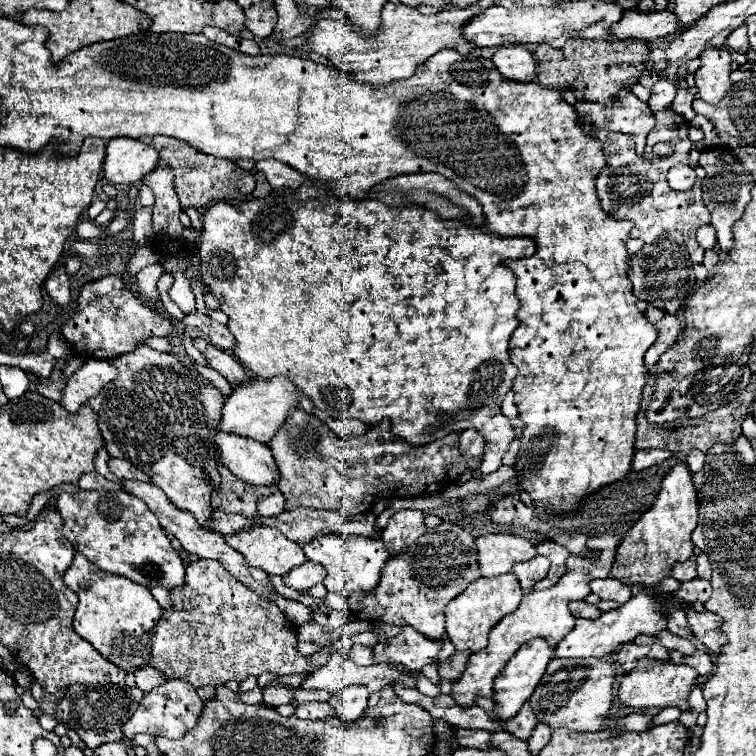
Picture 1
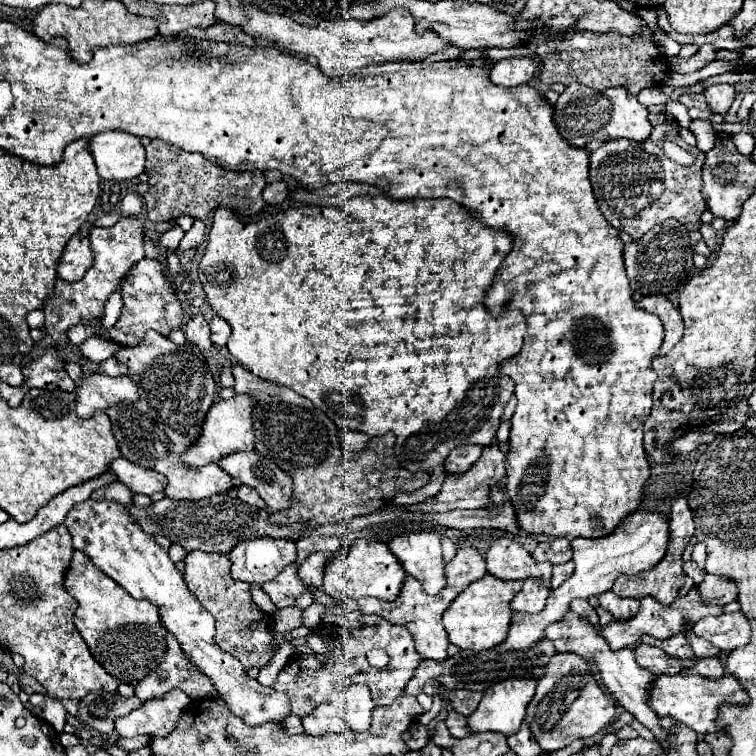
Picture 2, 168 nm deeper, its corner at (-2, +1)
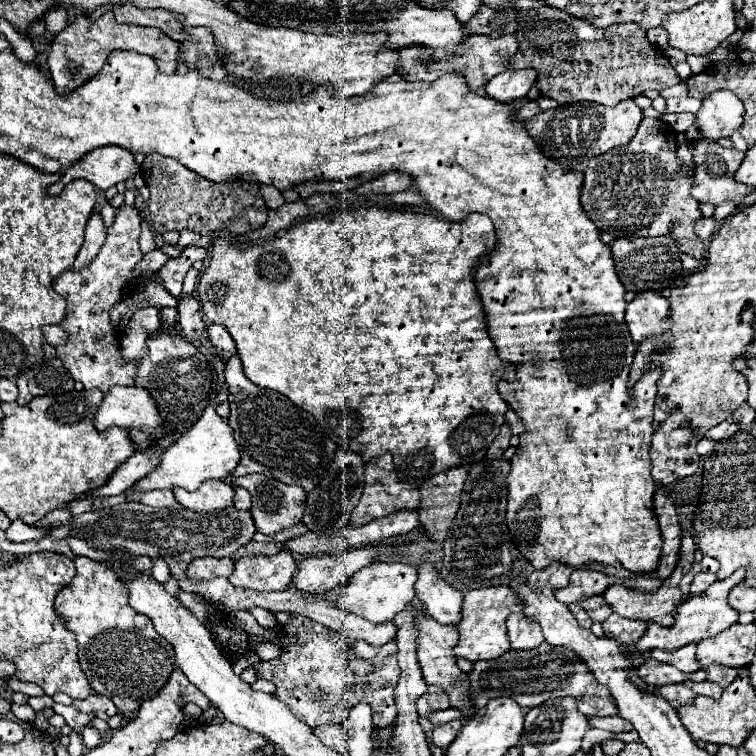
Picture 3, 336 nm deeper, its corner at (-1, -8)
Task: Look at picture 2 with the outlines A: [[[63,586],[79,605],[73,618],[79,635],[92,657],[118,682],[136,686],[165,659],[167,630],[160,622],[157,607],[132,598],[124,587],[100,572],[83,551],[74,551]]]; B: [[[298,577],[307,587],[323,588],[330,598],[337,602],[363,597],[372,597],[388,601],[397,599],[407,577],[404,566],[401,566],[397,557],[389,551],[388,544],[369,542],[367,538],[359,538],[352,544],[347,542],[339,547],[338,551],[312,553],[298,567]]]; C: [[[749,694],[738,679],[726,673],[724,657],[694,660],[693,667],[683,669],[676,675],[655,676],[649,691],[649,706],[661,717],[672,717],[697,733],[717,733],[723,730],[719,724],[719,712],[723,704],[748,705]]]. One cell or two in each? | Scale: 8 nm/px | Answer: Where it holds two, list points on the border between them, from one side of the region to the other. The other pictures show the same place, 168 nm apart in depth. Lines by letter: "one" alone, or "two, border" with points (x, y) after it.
A: one
B: two, border (351, 544), (345, 551), (335, 555), (325, 565), (322, 578), (323, 587)
C: two, border (725, 672), (722, 676), (715, 679), (683, 673)

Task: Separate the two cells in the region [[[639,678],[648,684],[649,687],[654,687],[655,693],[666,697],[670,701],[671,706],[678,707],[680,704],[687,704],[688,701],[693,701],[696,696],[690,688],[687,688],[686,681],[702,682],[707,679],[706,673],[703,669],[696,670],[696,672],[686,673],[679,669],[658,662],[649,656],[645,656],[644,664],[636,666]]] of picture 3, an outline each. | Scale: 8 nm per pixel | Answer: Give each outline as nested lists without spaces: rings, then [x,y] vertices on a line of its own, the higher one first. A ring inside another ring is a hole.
[[[645,656],[644,664],[636,666],[636,670],[639,678],[645,684],[648,684],[649,687],[686,683],[687,680],[702,682],[702,680],[707,679],[707,675],[703,669],[692,673],[681,672],[679,669],[671,666],[671,664],[658,662],[658,660],[649,656]]]
[[[686,683],[668,684],[659,687],[654,687],[655,693],[666,697],[670,701],[671,706],[678,707],[680,704],[687,704],[688,701],[693,701],[696,696],[690,688],[687,688]]]

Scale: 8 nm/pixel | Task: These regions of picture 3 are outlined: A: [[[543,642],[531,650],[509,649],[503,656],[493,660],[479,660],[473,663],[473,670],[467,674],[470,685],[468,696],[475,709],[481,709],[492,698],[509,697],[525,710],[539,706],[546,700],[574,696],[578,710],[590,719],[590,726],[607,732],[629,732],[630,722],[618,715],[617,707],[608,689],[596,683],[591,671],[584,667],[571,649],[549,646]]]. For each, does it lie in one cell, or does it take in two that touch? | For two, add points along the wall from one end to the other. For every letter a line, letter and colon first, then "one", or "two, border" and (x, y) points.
A: two, border (617, 715), (591, 716), (589, 718)

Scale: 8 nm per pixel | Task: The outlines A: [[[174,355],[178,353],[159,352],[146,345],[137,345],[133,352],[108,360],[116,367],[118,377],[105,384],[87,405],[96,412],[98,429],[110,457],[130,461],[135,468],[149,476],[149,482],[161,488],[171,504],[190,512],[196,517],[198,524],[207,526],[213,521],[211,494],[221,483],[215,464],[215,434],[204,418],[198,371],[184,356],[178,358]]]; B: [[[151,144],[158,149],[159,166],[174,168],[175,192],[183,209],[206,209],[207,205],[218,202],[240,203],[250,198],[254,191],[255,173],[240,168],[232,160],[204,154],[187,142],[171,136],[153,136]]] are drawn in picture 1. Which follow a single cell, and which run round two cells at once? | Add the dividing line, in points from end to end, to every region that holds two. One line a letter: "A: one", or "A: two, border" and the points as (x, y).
A: one
B: one

